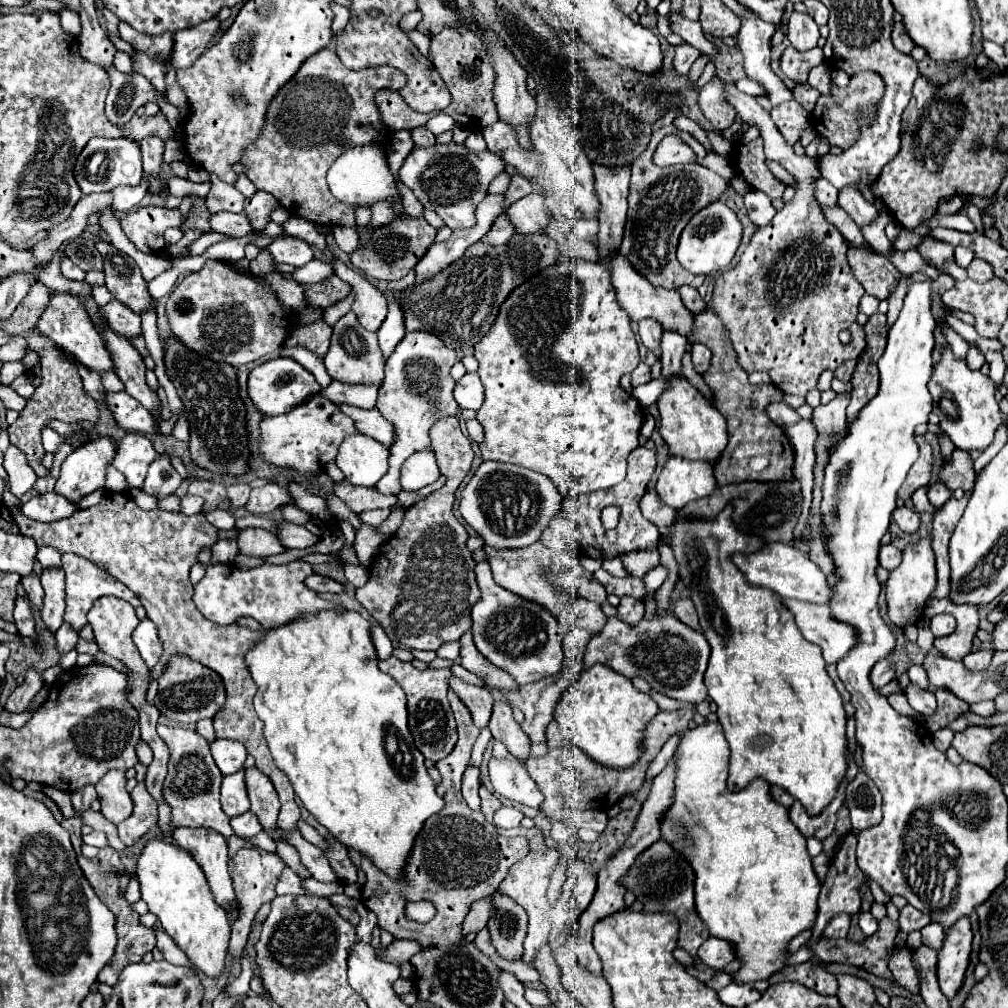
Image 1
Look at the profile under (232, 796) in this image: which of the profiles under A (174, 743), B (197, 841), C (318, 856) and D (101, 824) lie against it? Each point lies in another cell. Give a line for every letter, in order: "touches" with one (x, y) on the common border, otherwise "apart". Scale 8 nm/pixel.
A: touches (220, 801)
B: apart
C: apart
D: apart

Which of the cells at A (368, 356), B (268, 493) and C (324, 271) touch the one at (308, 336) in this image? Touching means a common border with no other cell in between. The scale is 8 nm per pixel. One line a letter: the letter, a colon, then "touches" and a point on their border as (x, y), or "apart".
A: touches (330, 342)
B: apart
C: apart

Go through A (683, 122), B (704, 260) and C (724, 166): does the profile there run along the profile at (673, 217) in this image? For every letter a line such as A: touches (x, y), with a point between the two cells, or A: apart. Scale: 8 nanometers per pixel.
A: touches (684, 131)
B: touches (679, 238)
C: touches (713, 170)

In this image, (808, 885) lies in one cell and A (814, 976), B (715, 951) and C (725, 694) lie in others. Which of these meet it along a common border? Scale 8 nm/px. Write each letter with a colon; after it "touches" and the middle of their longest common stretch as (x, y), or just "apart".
A: touches (774, 972)
B: touches (726, 941)
C: touches (728, 764)

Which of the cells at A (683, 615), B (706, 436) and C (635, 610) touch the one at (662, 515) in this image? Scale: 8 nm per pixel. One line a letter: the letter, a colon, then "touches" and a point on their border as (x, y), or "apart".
A: apart
B: apart
C: apart

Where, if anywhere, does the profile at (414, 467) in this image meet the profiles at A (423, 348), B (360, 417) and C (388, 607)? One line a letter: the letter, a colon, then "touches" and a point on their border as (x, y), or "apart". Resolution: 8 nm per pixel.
A: touches (404, 461)
B: apart
C: touches (436, 460)

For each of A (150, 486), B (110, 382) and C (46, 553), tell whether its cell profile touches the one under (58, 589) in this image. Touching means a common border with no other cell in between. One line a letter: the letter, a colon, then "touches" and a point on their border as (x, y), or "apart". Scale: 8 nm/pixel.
A: apart
B: apart
C: touches (52, 565)

